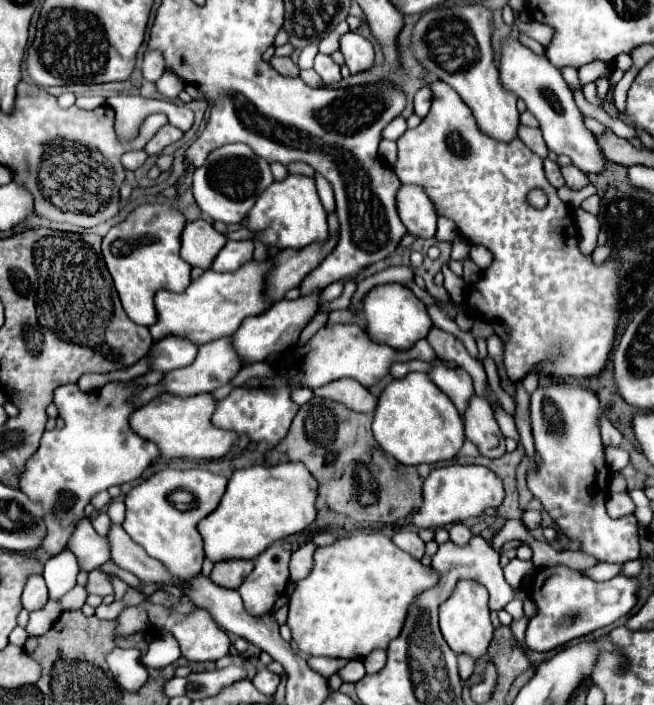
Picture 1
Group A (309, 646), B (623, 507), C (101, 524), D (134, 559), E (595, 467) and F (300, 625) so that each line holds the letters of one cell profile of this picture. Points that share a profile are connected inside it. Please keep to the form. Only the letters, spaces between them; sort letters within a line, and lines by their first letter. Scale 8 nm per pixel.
A F
B
C
D
E

